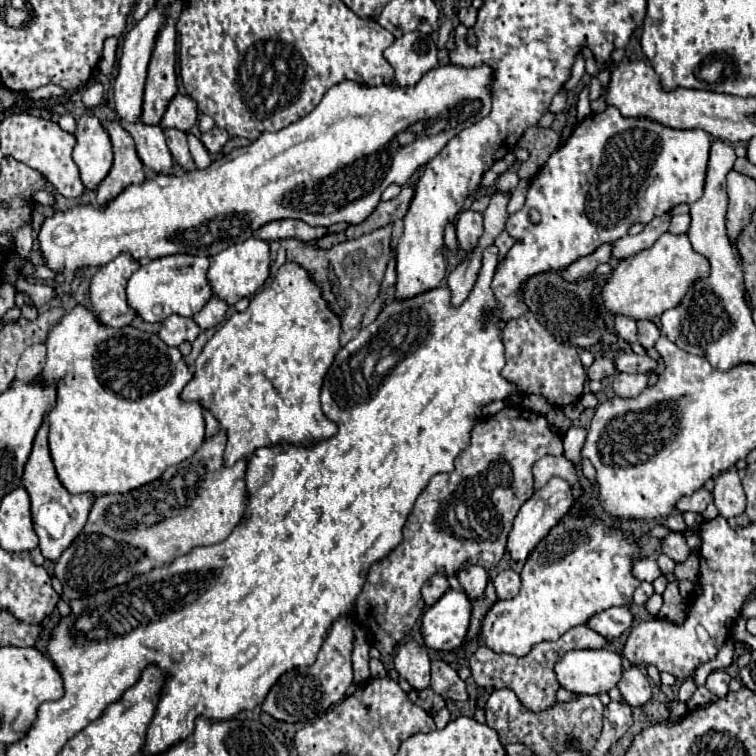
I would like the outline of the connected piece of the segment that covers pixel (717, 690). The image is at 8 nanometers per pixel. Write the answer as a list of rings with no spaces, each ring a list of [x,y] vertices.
[[[715,670],[707,676],[707,682],[705,682],[705,688],[709,692],[713,692],[717,698],[723,698],[727,692],[729,692],[729,682],[731,682],[731,676],[723,670]]]

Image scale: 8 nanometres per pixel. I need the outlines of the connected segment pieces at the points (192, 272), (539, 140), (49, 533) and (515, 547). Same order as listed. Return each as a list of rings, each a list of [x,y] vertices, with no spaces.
[[[173,254],[173,256],[149,260],[129,278],[129,284],[127,284],[129,304],[147,322],[161,322],[169,314],[195,316],[213,296],[213,290],[207,282],[209,264],[211,264],[211,258],[193,256],[193,254]]]
[[[533,126],[529,130],[525,130],[521,142],[521,148],[527,148],[531,152],[529,160],[521,164],[519,168],[519,176],[531,180],[537,170],[547,162],[547,158],[559,148],[559,134],[553,128],[541,128],[541,126]]]
[[[45,422],[33,442],[33,450],[31,456],[25,464],[25,474],[23,474],[23,486],[29,492],[31,498],[31,512],[33,512],[33,524],[35,524],[35,532],[39,536],[39,548],[43,552],[43,556],[51,562],[59,560],[59,556],[71,546],[71,542],[77,538],[77,534],[83,530],[89,510],[93,506],[95,496],[85,492],[85,494],[69,494],[65,490],[65,486],[61,484],[51,454],[49,454],[49,444],[47,444],[47,432],[49,432],[49,424]]]
[[[551,478],[551,482],[547,486],[543,486],[539,492],[535,492],[519,508],[517,516],[513,518],[511,532],[509,532],[509,538],[507,538],[507,554],[511,556],[511,560],[525,562],[529,552],[537,546],[537,542],[569,512],[571,506],[573,506],[573,498],[569,494],[569,482],[565,482],[561,478]]]

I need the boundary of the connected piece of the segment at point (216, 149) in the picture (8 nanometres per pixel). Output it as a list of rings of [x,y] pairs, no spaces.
[[[215,126],[213,130],[201,134],[201,142],[205,144],[205,148],[207,148],[211,154],[219,154],[221,148],[227,144],[227,140],[229,140],[229,134],[227,134],[223,128],[217,128],[217,126]]]

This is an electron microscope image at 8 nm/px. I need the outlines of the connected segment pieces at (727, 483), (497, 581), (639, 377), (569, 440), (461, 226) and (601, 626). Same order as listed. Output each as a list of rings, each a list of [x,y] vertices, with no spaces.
[[[735,468],[725,470],[717,476],[715,488],[713,488],[713,498],[715,498],[715,506],[721,516],[731,518],[731,516],[743,514],[747,500],[745,500],[745,492],[743,492],[741,480],[739,480]]]
[[[503,570],[503,572],[495,574],[493,586],[495,586],[499,600],[511,600],[517,596],[517,592],[521,588],[521,578],[515,570]]]
[[[645,372],[645,374],[617,374],[617,378],[613,380],[613,390],[617,396],[621,398],[635,398],[639,396],[645,386],[647,386],[647,380],[649,380],[649,374],[651,372]]]
[[[569,428],[567,432],[565,432],[565,436],[563,436],[563,446],[565,446],[565,456],[571,460],[571,462],[575,462],[575,464],[579,464],[581,462],[581,448],[583,448],[583,444],[585,444],[585,436],[587,436],[587,432],[583,430],[583,428]]]
[[[463,210],[463,212],[457,216],[455,230],[457,230],[459,246],[461,246],[465,252],[473,250],[473,246],[475,246],[477,240],[479,240],[479,236],[483,234],[483,214],[481,214],[481,212],[473,212],[473,210]]]
[[[611,606],[599,614],[595,614],[587,626],[593,626],[593,630],[597,630],[599,634],[603,634],[605,638],[613,640],[619,638],[625,630],[629,630],[633,624],[633,614],[629,610],[629,606]]]

